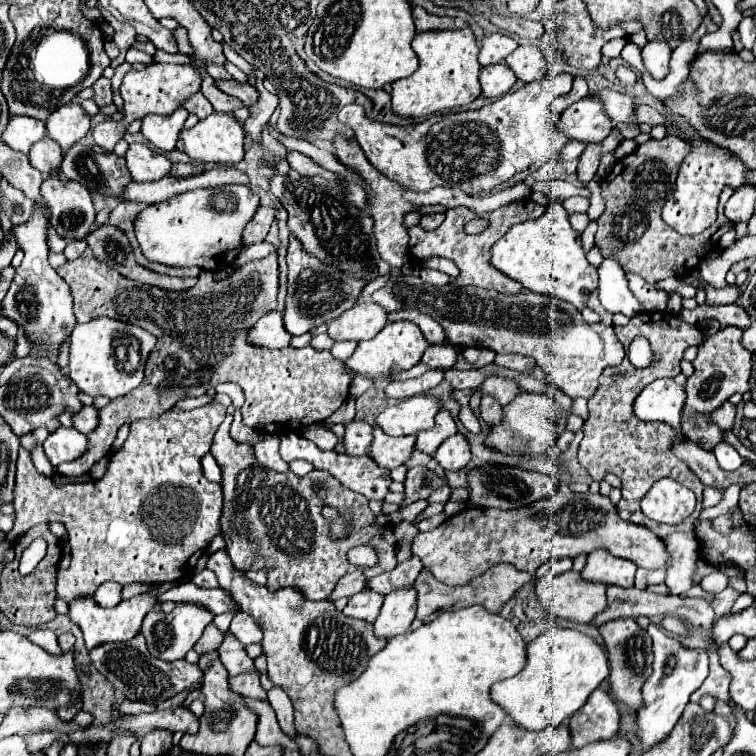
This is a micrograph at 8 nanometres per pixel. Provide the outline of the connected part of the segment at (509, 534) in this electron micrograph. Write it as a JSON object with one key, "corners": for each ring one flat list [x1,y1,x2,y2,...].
{"corners":[[558,490,550,498,516,510,468,506,438,528,418,534,412,544,412,552,420,556,424,568,448,586,468,584,500,562,534,574,548,560,576,558,596,548,606,548,614,556,632,560,640,568,668,568,668,550,648,526,622,520,608,496,592,492,576,494,572,490]]}

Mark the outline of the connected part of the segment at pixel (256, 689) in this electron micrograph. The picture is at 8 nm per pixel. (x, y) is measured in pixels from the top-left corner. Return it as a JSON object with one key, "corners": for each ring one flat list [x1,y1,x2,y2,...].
{"corners":[[256,672,240,674,236,678,230,678,230,686,232,686,234,692,238,692,242,696,258,698,258,700,268,700,266,690,260,686,260,680,258,680]]}

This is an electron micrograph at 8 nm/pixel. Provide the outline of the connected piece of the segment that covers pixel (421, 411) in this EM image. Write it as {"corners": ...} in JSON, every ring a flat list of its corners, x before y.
{"corners":[[418,394,380,412,376,424,382,426,392,436,418,434,420,430,434,426,434,416,440,410,442,410,440,398]]}

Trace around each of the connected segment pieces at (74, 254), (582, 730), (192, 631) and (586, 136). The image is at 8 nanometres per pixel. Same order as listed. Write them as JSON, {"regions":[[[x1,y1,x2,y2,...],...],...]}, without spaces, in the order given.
{"regions":[[[84,240,68,242,68,246,66,246,66,250,64,250,64,256,66,256,68,260,74,260,74,258,78,258,84,250,86,250,86,242,84,242]],[[596,688,586,704,576,710,568,722,574,748,596,740,608,740,618,734,620,712,612,696,604,688]],[[176,604,176,608,170,614,164,614,158,608,152,608,144,616,142,634,146,636,146,644,152,656,162,660,178,660,184,658,188,650,194,648,198,638,202,636,204,628,212,622,214,614,208,608,202,608,202,604]],[[586,96,560,114,556,128,568,142,600,142,608,136,612,122,604,114,602,104]]]}

